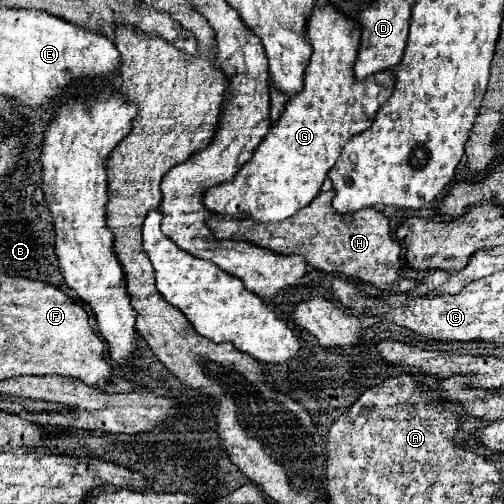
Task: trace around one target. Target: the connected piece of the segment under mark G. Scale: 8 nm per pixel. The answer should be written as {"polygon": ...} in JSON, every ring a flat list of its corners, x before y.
{"polygon":[[330,6,314,8,306,34,312,44,312,58,306,68,304,76,304,90,298,96,292,96,280,116,280,120,268,130,260,146,256,148,254,156,240,168,240,172,234,176,232,182,224,182,220,186,212,186,204,192,204,206,222,216,244,216,244,218,254,218,260,222,280,222,308,206,314,196,320,192,322,182,326,180,328,170,334,166,334,162,340,156,340,150,344,144,364,132,368,126,372,126,376,112,380,106,390,98,394,92,394,74,392,70,378,72,362,82,354,80,354,58,358,52,360,44,360,26,346,18,344,14,336,12]]}

